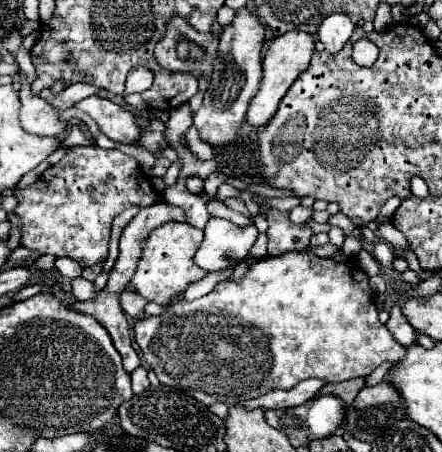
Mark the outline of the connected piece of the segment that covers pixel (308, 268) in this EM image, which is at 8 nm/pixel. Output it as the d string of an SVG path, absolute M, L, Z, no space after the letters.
M288 251L276 257L266 257L258 263L254 263L248 273L244 277L240 277L238 281L228 279L222 281L214 287L214 291L210 291L208 295L194 299L194 301L178 301L174 305L170 305L164 315L156 315L156 317L146 317L139 320L134 326L134 339L142 351L142 357L148 361L148 365L154 369L156 377L160 379L160 383L170 385L174 389L184 391L186 395L198 399L204 405L212 405L216 401L234 405L238 401L246 401L246 399L256 399L268 391L274 389L290 389L294 385L298 385L304 379L310 377L318 377L318 379L326 379L326 383L334 383L334 381L348 381L348 379L356 379L356 377L366 377L370 375L380 363L388 361L388 363L396 363L400 359L404 359L406 355L406 347L402 347L392 333L386 329L386 325L380 323L378 319L378 309L374 305L374 291L368 285L368 275L358 267L358 263L354 265L352 261L348 263L336 263L332 259L322 259L316 257L312 253L304 253L304 251Z

